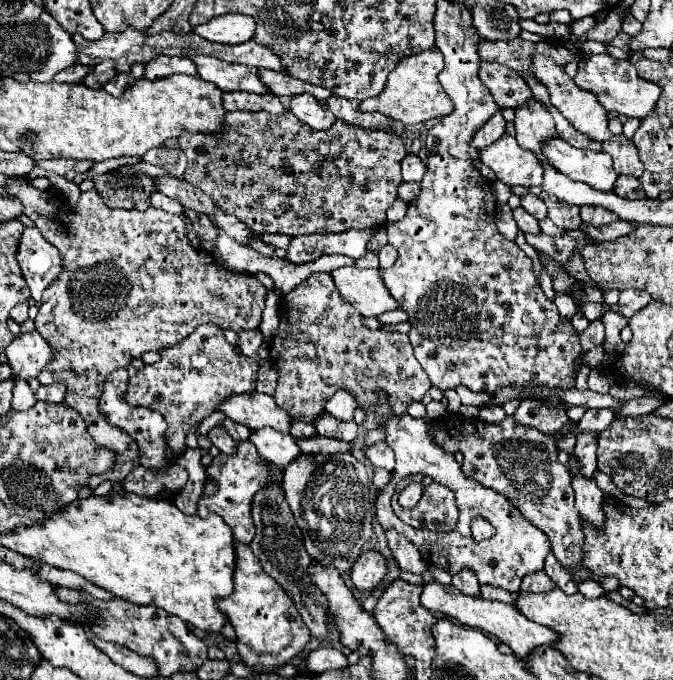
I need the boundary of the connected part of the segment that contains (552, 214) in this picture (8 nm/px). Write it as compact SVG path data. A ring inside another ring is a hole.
M540 192L540 198L546 202L548 206L548 218L560 226L560 228L566 228L566 230L576 230L580 228L582 220L580 220L580 208L578 206L568 206L568 204L562 204L558 200L554 200L550 194L546 192Z

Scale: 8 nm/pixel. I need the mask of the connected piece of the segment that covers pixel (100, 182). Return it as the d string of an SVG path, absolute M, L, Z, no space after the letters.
M134 164L120 166L118 172L104 172L94 176L94 188L110 208L144 210L150 206L150 196L158 190L156 180L152 176L138 176L128 170L134 170Z

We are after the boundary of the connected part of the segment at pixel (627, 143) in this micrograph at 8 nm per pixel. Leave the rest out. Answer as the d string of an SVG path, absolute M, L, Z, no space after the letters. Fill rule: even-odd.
M614 136L610 142L602 142L602 152L610 154L614 160L614 170L624 176L636 176L640 178L644 172L644 166L638 158L638 150L632 140L624 136Z

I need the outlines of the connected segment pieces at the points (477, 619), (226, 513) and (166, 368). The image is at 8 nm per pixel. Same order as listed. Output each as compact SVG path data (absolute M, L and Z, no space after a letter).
M440 582L424 584L424 592L422 592L420 602L430 612L438 612L438 614L444 614L448 618L454 618L462 626L484 630L486 634L490 634L490 636L498 638L500 642L504 642L506 646L510 646L512 652L522 660L528 660L530 654L538 646L554 646L558 642L558 632L554 632L546 626L534 624L532 620L522 616L516 606L508 606L508 604L502 604L502 602L488 602L484 598L474 598L474 596L464 596L454 586L442 586Z
M238 442L234 454L218 454L212 464L206 468L206 476L216 484L216 494L202 496L198 502L198 514L206 518L206 514L216 512L224 518L224 522L232 528L234 538L238 542L250 544L254 538L254 524L252 524L252 500L254 496L270 486L270 480L274 482L276 476L266 466L268 462L258 454L256 446L252 442Z
M200 326L196 328L190 336L186 336L184 340L180 340L178 344L164 348L160 352L160 362L156 364L146 364L142 366L136 376L130 378L128 382L128 390L126 390L126 402L133 406L144 406L150 410L158 410L168 428L166 428L166 458L174 460L176 456L180 456L186 450L186 434L190 430L196 430L200 426L200 422L210 416L224 400L228 400L230 396L236 394L244 394L244 392L254 392L256 388L256 374L258 374L258 364L254 360L250 360L244 354L236 352L236 346L232 346L220 328L206 328Z

